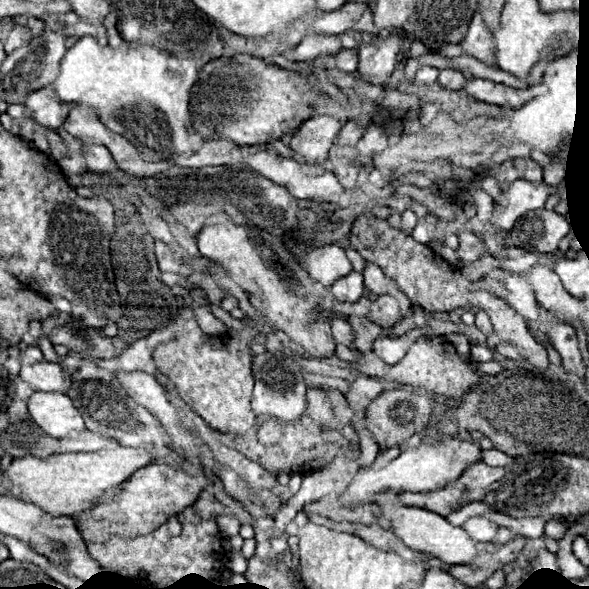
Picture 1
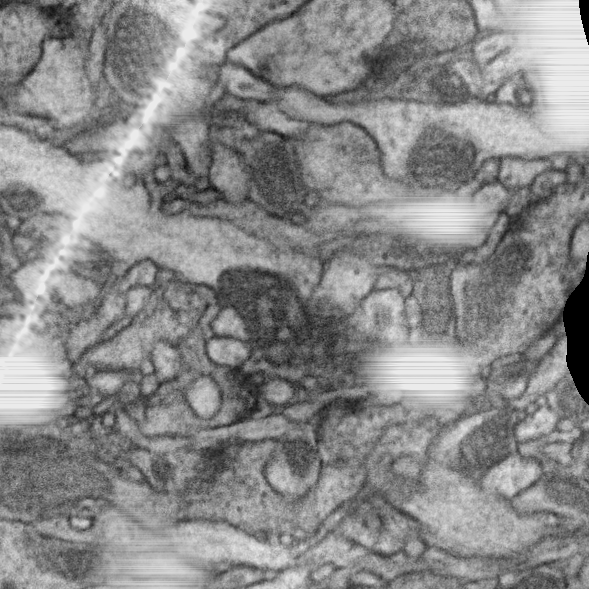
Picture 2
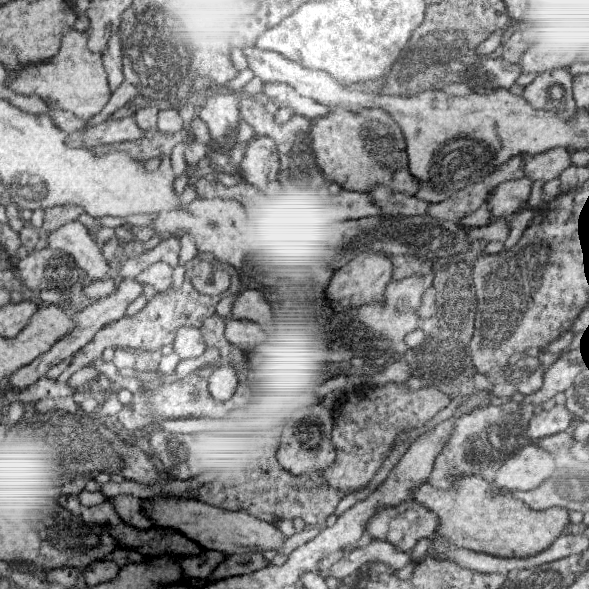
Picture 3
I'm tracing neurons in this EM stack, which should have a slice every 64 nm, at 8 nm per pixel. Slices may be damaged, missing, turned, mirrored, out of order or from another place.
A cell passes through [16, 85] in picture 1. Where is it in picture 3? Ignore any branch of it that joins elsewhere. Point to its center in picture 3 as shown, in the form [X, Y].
[552, 91]

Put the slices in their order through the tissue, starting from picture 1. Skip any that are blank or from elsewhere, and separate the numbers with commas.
1, 3, 2

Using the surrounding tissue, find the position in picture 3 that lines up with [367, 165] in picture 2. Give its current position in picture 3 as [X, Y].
[394, 153]

